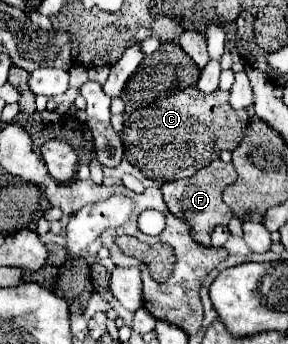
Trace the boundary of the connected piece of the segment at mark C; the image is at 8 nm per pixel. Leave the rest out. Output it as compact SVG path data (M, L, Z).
M191 86L191 88L177 90L177 92L173 92L173 88L163 88L163 92L153 92L151 104L147 104L147 108L125 108L123 118L125 118L125 122L123 122L123 130L121 130L121 140L123 140L123 146L125 146L125 158L135 168L139 168L147 178L153 178L153 180L159 180L159 182L169 182L169 180L179 180L179 178L187 178L187 176L195 174L195 170L199 170L199 168L207 166L209 162L217 160L223 150L235 150L235 146L243 138L243 126L247 124L249 114L247 114L247 110L233 110L229 106L229 92L225 92L225 90L215 90L213 94L203 94L203 92L199 92L197 86Z

